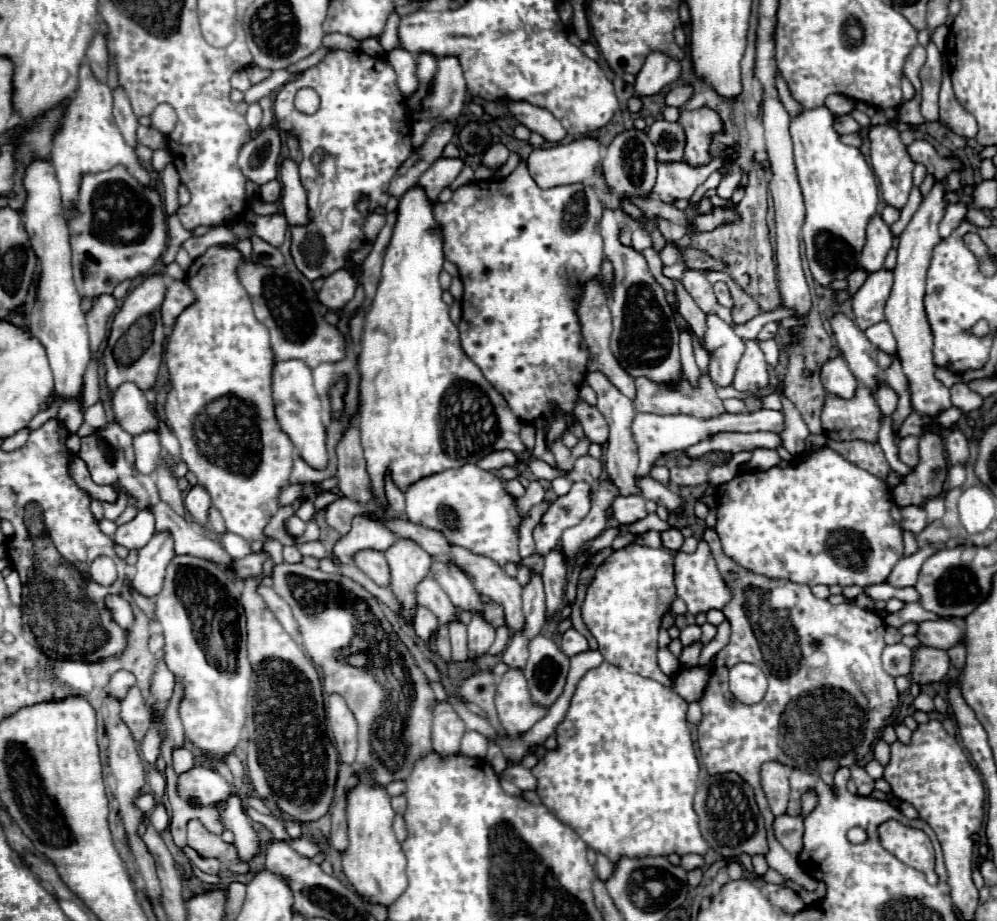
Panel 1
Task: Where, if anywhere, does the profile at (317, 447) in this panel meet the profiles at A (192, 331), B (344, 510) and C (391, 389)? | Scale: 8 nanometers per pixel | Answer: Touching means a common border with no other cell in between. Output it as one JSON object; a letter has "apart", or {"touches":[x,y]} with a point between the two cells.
{"A":{"touches":[275,412]},"B":"apart","C":"apart"}

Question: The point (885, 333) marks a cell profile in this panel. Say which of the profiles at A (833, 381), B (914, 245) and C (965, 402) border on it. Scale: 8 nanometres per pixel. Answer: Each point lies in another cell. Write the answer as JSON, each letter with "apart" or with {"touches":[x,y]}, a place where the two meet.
{"A":"apart","B":{"touches":[893,336]},"C":"apart"}

